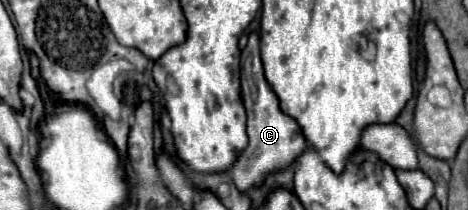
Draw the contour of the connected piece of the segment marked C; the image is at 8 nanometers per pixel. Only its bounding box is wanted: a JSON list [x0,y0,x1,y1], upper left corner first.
[229,32,307,192]

